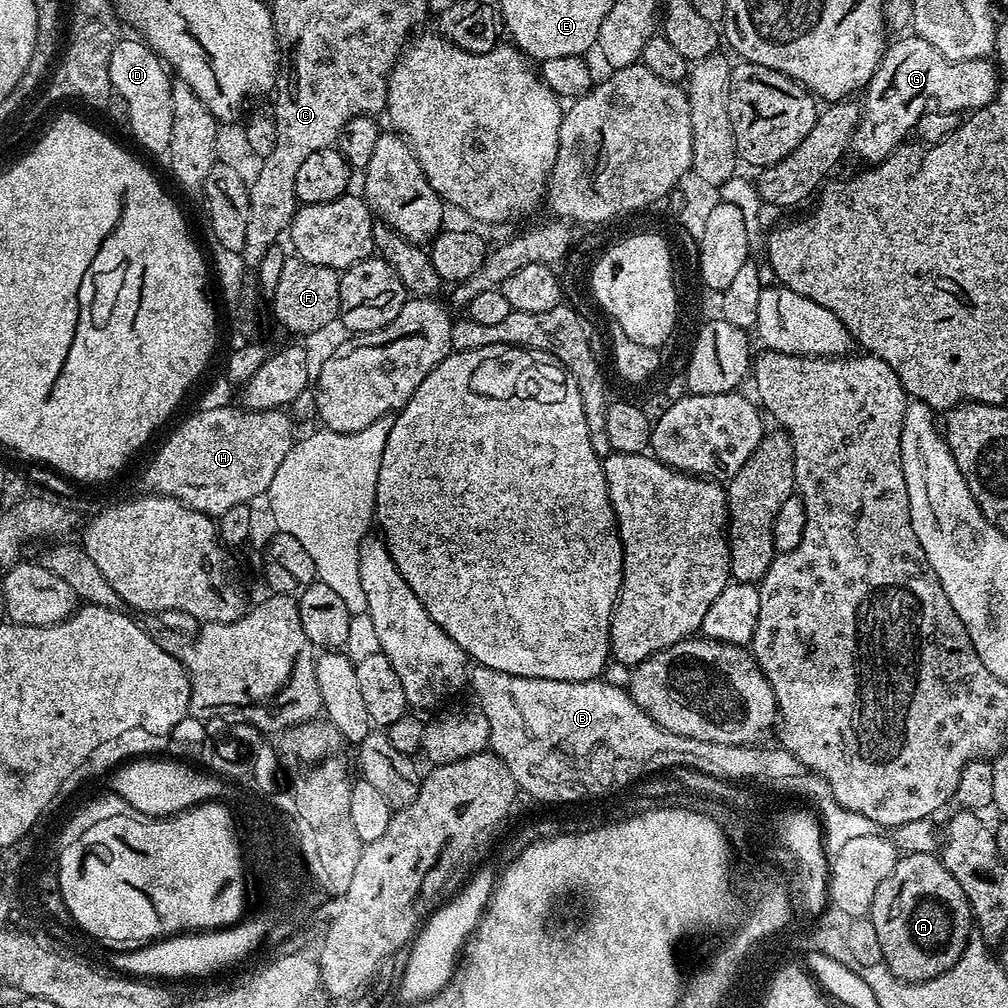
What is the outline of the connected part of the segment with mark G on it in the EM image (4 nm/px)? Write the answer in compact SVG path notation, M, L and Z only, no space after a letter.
M915 34L901 35L893 44L891 41L885 47L878 70L874 70L868 87L863 89L864 100L862 99L860 121L852 135L851 155L864 160L860 162L868 166L878 164L913 135L918 118L922 118L922 114L926 114L933 106L938 106L942 112L964 114L989 104L996 97L999 88L1000 74L997 65L991 59L951 60L934 50L934 46L930 46L930 42L926 42L922 37Z

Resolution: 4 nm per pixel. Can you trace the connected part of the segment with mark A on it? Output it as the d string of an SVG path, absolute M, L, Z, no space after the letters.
M926 854L901 855L896 861L890 878L874 890L874 898L870 905L870 919L878 934L881 947L882 963L889 968L899 980L910 984L921 984L935 976L941 976L962 958L962 950L966 950L968 937L973 935L974 921L962 886L958 886L958 878L946 870L943 859L939 855Z

